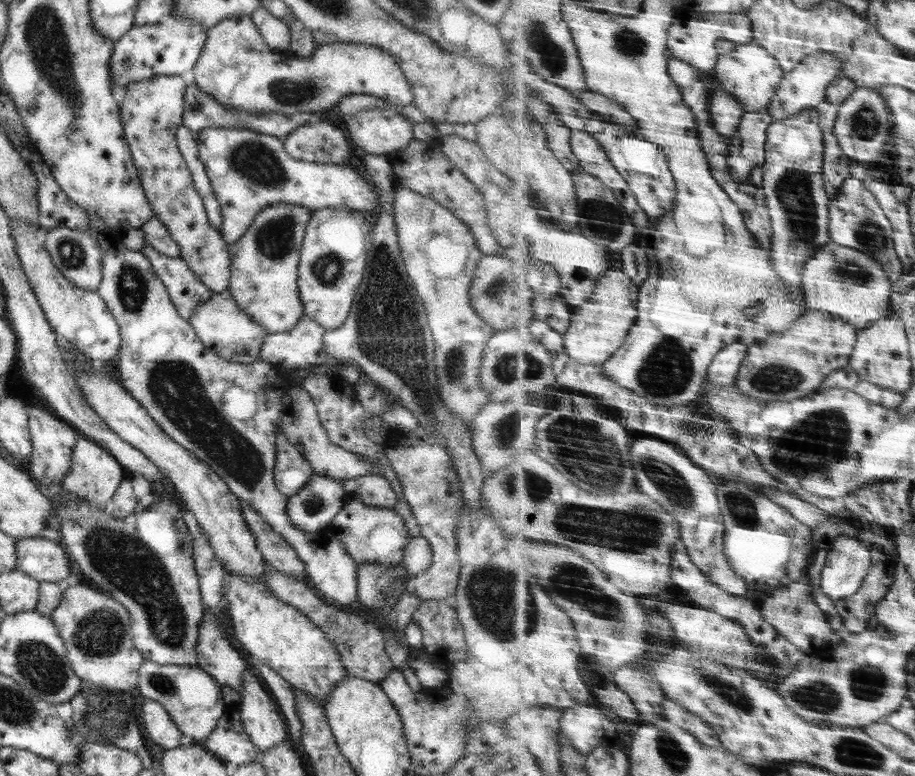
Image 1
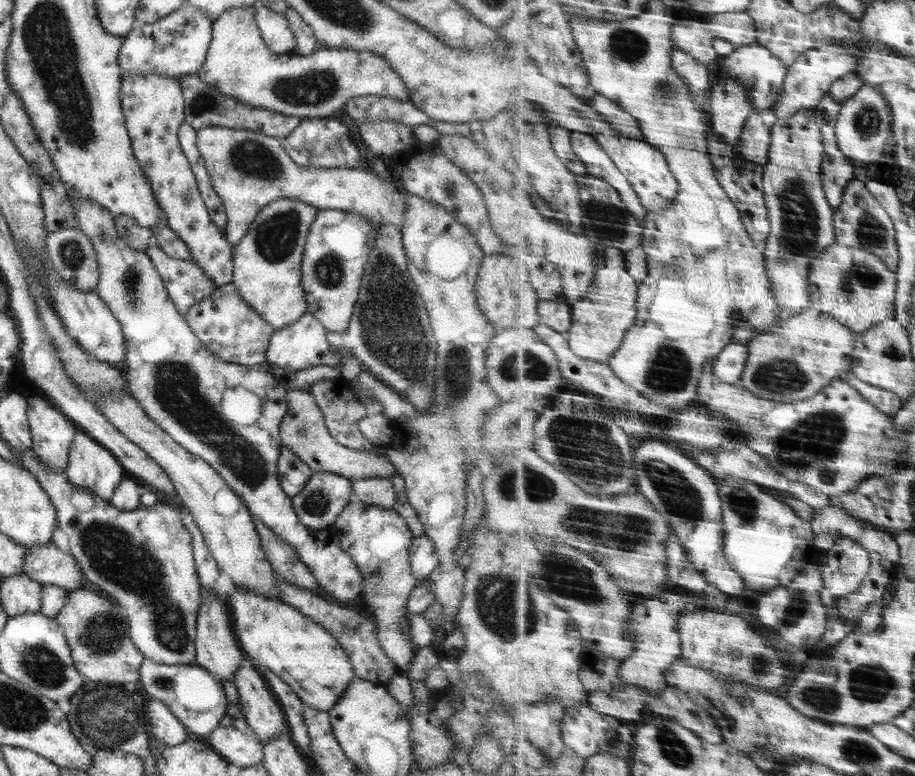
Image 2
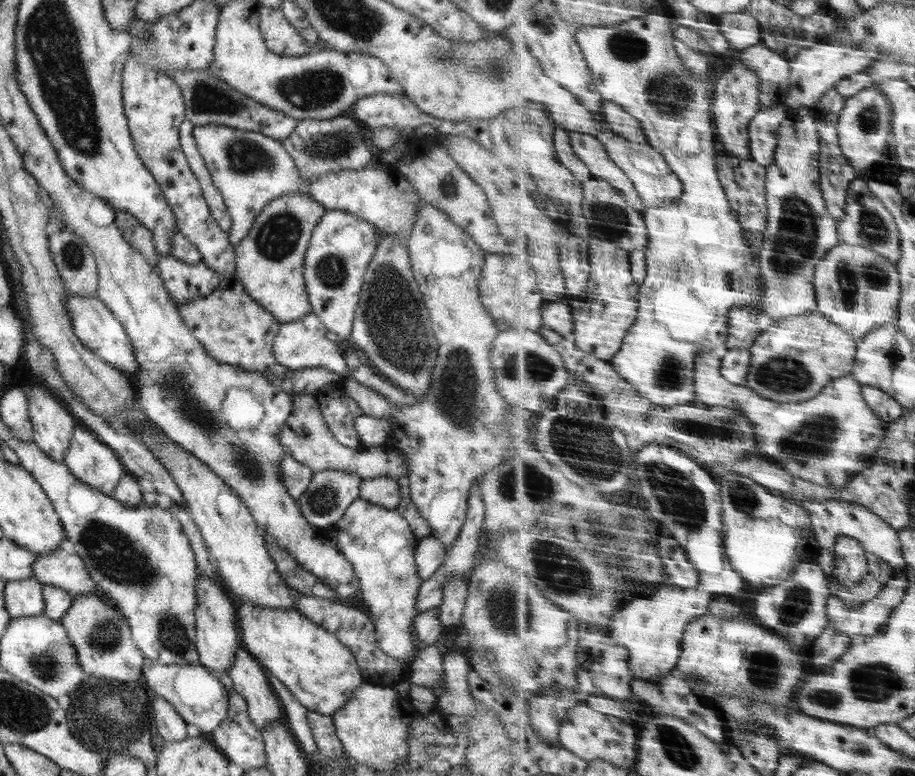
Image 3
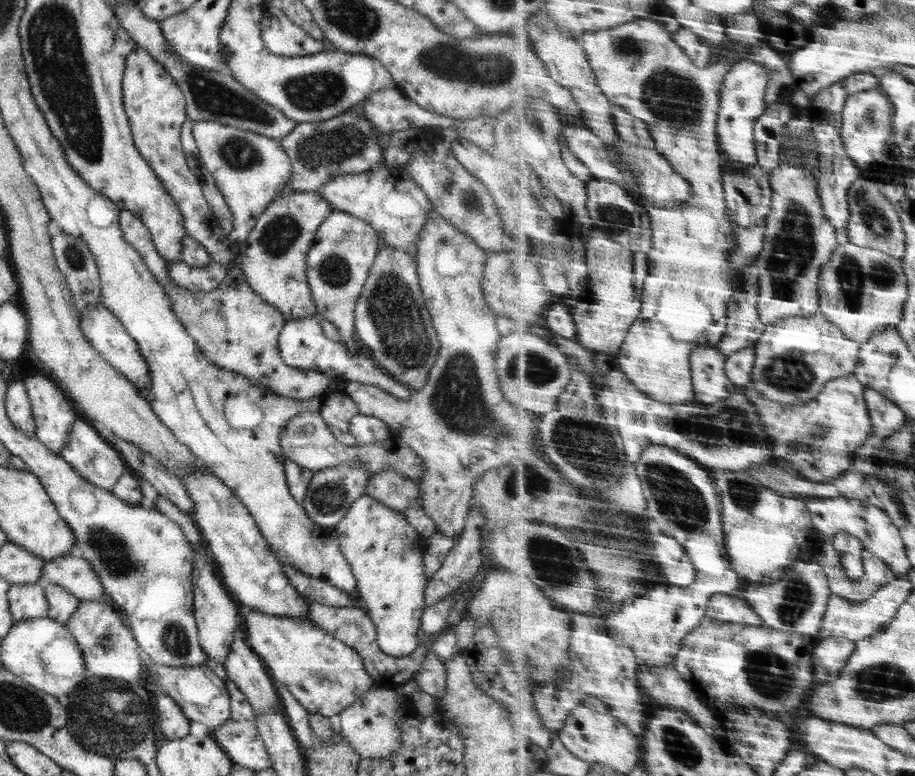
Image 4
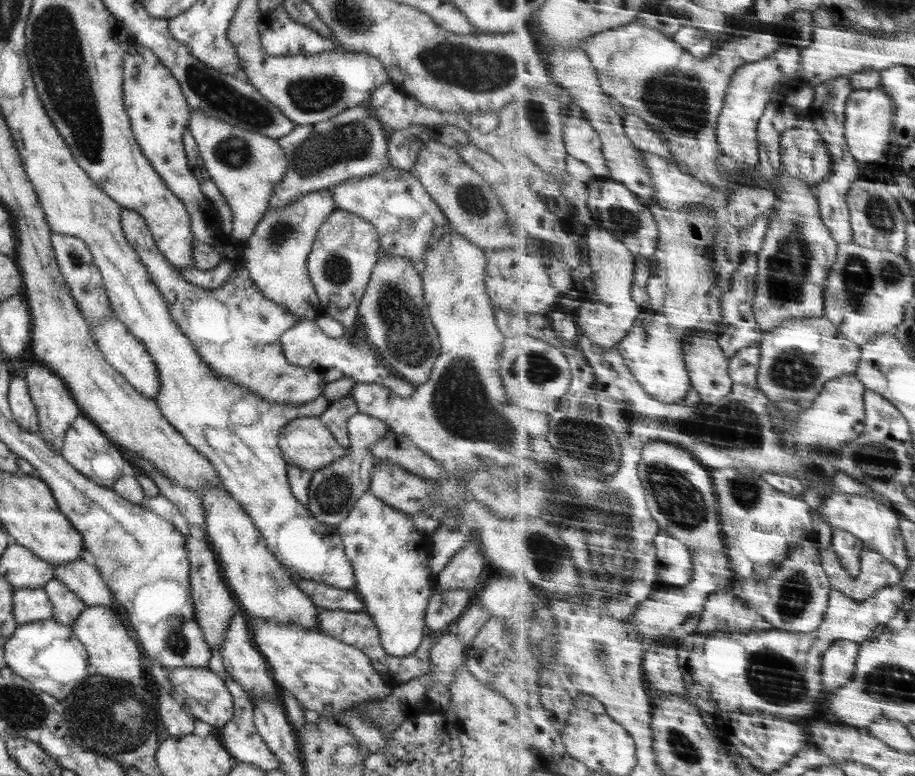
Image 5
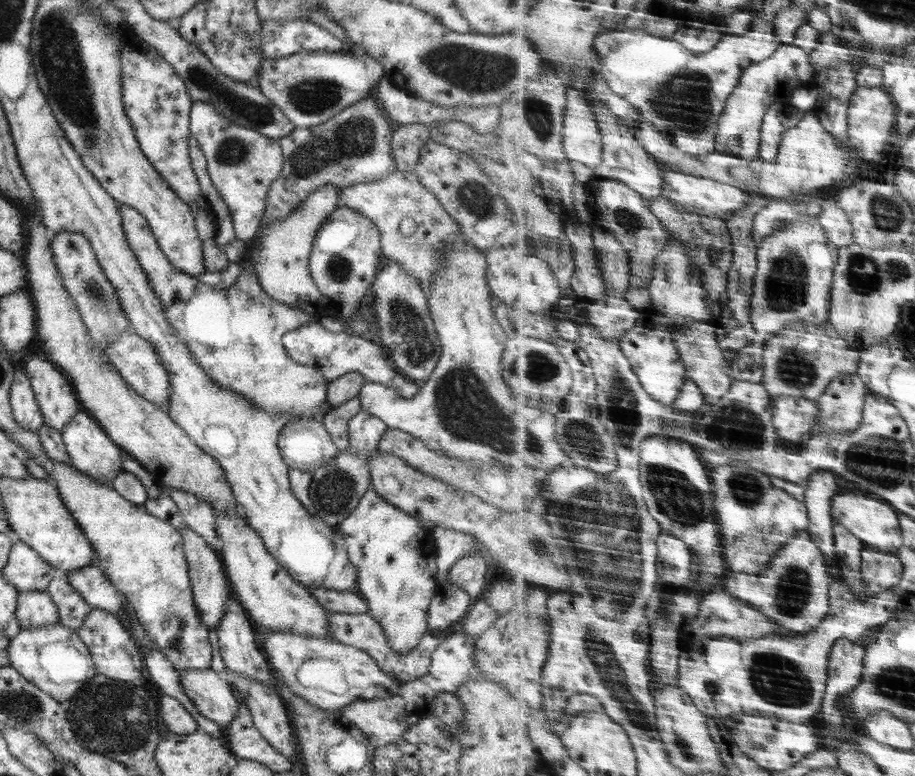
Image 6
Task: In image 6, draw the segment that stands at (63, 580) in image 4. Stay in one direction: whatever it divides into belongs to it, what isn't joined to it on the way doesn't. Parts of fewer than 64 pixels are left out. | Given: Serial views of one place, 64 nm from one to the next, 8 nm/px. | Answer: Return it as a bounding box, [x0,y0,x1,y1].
[64,563,123,616]

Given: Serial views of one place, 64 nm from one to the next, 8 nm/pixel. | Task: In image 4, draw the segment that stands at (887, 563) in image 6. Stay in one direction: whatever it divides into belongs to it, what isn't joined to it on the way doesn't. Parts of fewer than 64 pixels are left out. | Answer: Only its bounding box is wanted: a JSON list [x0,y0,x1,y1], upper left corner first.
[816,542,898,603]

